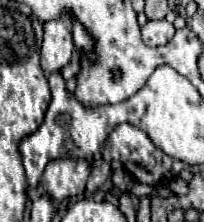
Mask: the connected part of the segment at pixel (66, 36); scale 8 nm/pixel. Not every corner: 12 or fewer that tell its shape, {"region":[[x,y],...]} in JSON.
{"region":[[63,19],[43,25],[41,67],[61,71],[73,55],[71,27]]}

